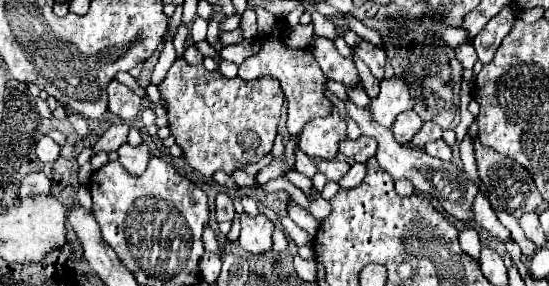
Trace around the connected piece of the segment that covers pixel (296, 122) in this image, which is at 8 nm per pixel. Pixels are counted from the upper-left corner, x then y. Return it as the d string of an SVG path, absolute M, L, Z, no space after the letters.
M278 25L274 29L272 35L268 35L264 41L262 41L262 51L250 59L246 59L242 65L240 65L240 71L238 75L242 79L258 79L258 77L274 77L280 81L282 85L282 91L286 95L286 101L288 101L288 131L290 135L296 135L302 131L302 127L314 119L314 117L324 117L328 115L330 111L330 101L326 99L324 95L324 87L326 87L326 77L322 75L320 71L320 65L318 61L312 57L312 53L308 49L300 49L300 51L292 51L288 49L282 39L278 37L278 31L282 27Z

